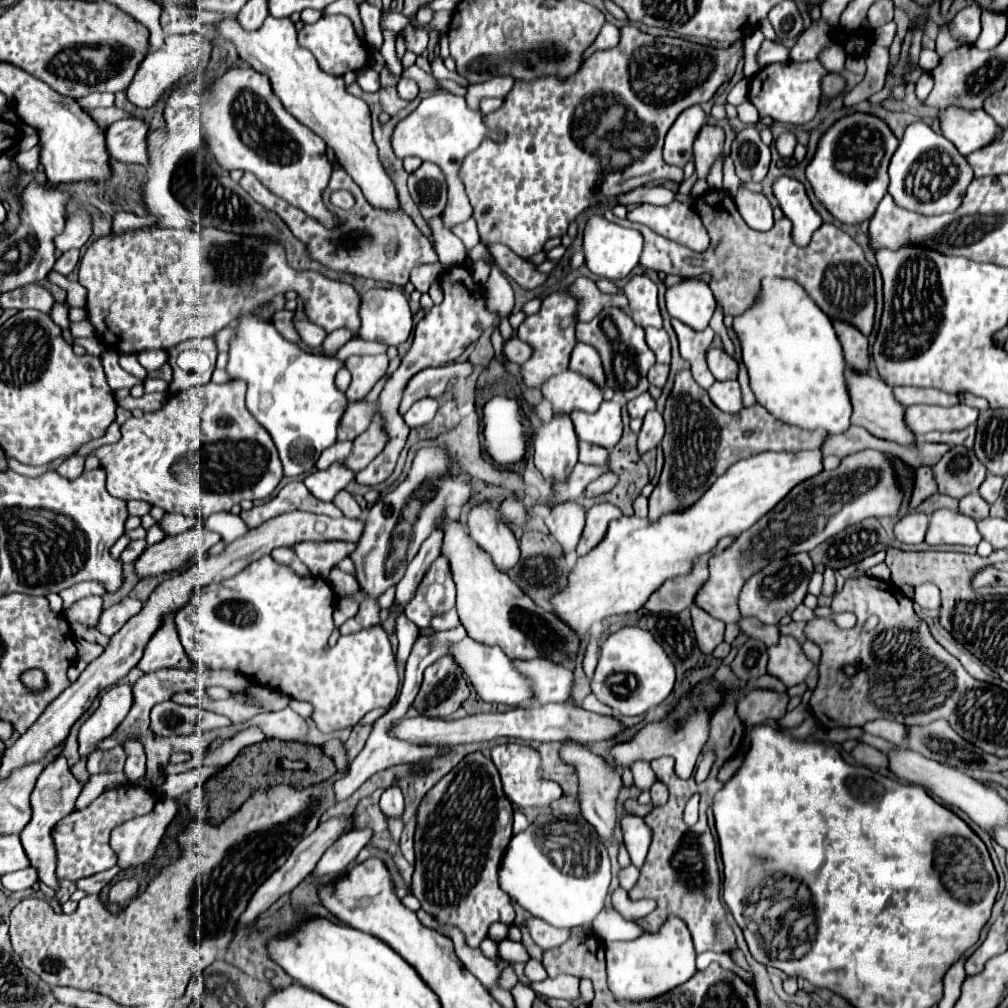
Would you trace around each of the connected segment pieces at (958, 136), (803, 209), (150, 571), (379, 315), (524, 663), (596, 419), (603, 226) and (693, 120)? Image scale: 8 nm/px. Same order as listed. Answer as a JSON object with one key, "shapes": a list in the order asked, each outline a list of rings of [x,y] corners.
{"shapes":[[[[946,108],[938,114],[942,136],[952,140],[960,154],[968,156],[970,152],[990,144],[998,138],[1000,126],[984,110],[964,110],[964,108]]],[[[780,176],[774,182],[774,196],[780,202],[780,208],[784,216],[792,222],[792,240],[800,248],[810,244],[812,232],[822,226],[822,218],[814,212],[804,184],[798,182],[796,178]]],[[[186,530],[178,536],[168,536],[166,540],[148,546],[146,552],[136,560],[138,576],[158,576],[164,572],[178,570],[182,564],[200,560],[206,556],[208,548],[218,544],[222,538],[216,532]]],[[[374,288],[362,294],[360,336],[364,340],[400,346],[412,332],[412,312],[400,288]]],[[[548,658],[514,660],[514,666],[532,682],[536,704],[566,702],[570,698],[574,686],[574,674],[566,666],[554,664]]],[[[614,400],[604,402],[598,408],[598,412],[594,412],[594,414],[572,412],[570,420],[574,422],[578,440],[602,446],[606,450],[612,450],[618,444],[618,440],[622,438],[620,404]]],[[[590,216],[584,228],[584,260],[592,274],[608,278],[608,280],[622,280],[626,278],[632,268],[638,264],[642,254],[642,236],[636,230],[622,228],[614,222],[608,222],[604,216]]],[[[690,106],[676,118],[664,142],[666,164],[684,168],[692,160],[692,144],[702,124],[706,124],[706,114],[700,106]]]]}

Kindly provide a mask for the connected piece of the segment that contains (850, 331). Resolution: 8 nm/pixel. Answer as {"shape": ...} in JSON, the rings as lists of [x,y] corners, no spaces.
{"shape":[[[832,320],[832,324],[834,324],[834,330],[842,344],[846,364],[856,368],[858,372],[866,372],[868,360],[870,360],[866,336],[858,328],[854,328],[852,324],[846,324],[842,320]]]}

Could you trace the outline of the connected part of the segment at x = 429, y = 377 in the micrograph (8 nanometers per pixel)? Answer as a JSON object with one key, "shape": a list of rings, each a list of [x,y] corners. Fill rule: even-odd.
{"shape":[[[454,362],[448,366],[438,368],[424,368],[422,372],[414,374],[402,394],[398,412],[404,414],[416,400],[422,398],[438,398],[446,392],[446,388],[452,384],[454,378],[468,378],[472,374],[474,366],[470,362]]]}

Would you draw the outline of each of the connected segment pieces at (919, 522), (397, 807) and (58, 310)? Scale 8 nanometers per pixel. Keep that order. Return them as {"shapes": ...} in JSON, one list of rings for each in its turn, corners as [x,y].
{"shapes":[[[[910,512],[896,522],[894,536],[906,544],[918,544],[924,540],[926,528],[928,528],[928,516],[922,512]]],[[[392,786],[388,788],[382,798],[380,798],[380,810],[386,818],[402,818],[402,812],[404,812],[404,800],[402,800],[402,794],[400,794],[400,788]]],[[[54,304],[50,316],[52,316],[52,320],[54,320],[62,330],[66,330],[66,328],[70,326],[70,322],[68,322],[68,308],[66,308],[64,304]]]]}

